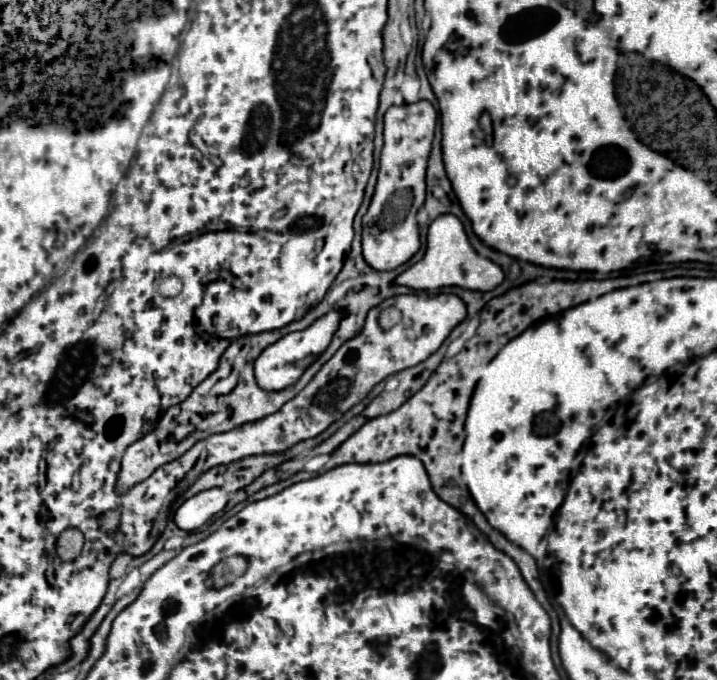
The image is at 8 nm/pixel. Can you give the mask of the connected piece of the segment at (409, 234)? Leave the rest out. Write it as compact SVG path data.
M428 100L414 104L390 106L384 116L384 148L380 158L380 174L376 194L362 220L362 248L364 258L376 270L394 270L408 262L420 250L420 236L416 224L416 210L424 204L426 194L426 166L432 147L436 110Z

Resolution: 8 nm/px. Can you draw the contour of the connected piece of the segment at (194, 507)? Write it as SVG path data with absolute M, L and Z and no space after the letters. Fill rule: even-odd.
M210 488L208 492L200 492L186 500L174 514L174 522L182 530L200 528L210 516L220 512L226 506L228 498L222 488Z

